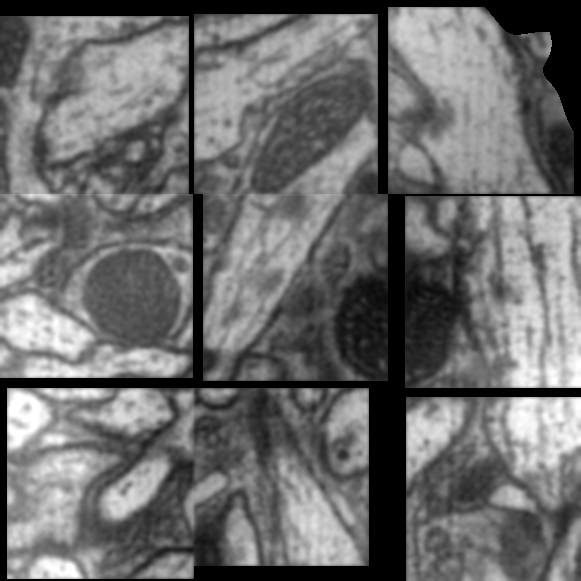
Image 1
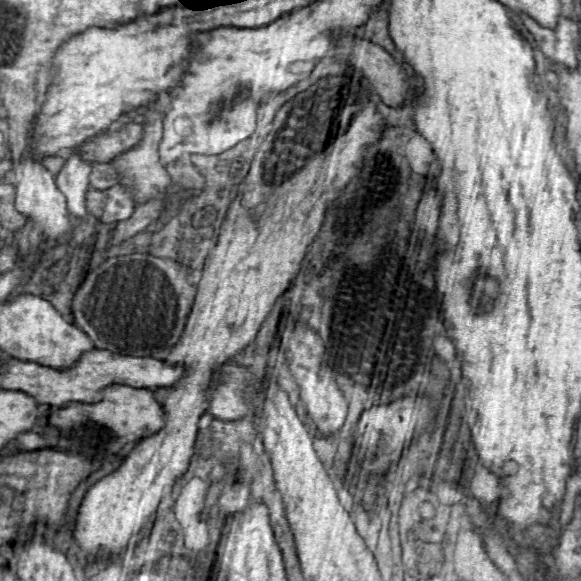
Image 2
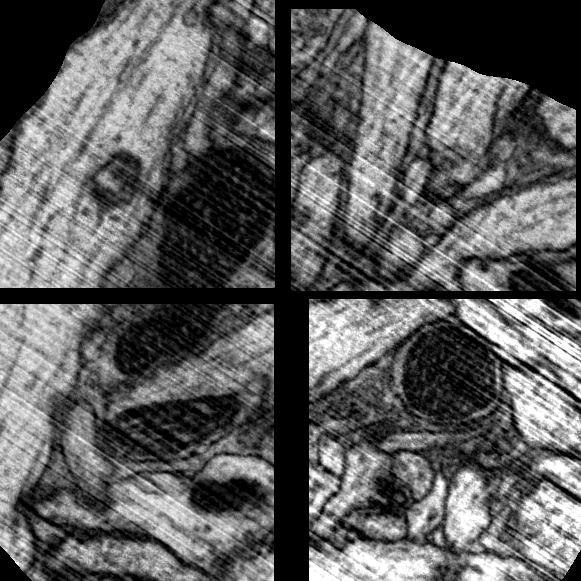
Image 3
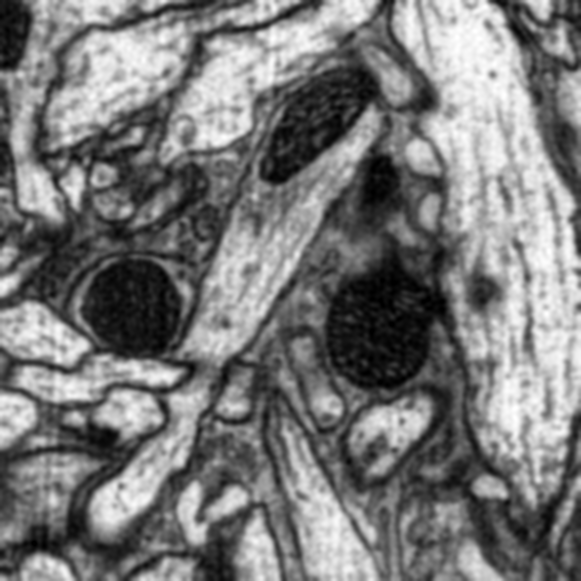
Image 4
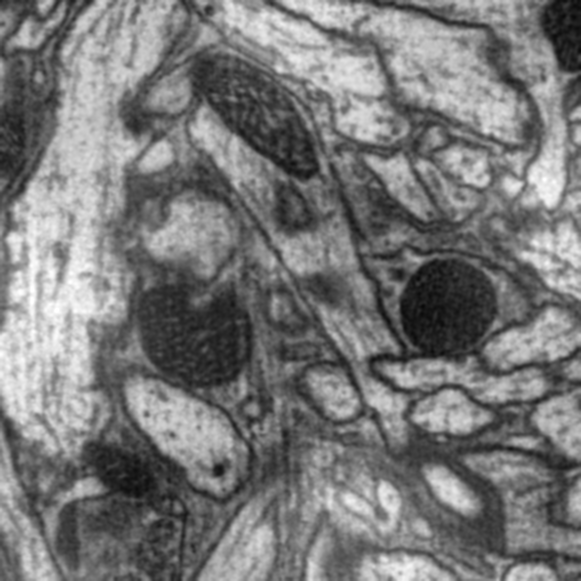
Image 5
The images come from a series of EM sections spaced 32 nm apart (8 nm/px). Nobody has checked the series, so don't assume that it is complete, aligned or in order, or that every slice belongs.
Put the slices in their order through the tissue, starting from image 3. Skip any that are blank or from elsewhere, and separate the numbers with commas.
3, 2, 4, 1, 5

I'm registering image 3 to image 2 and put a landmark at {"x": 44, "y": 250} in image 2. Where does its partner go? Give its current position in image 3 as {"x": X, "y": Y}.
{"x": 490, "y": 469}

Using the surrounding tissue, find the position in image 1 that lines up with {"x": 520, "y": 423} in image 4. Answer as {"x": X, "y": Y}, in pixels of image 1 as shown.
{"x": 538, "y": 433}

